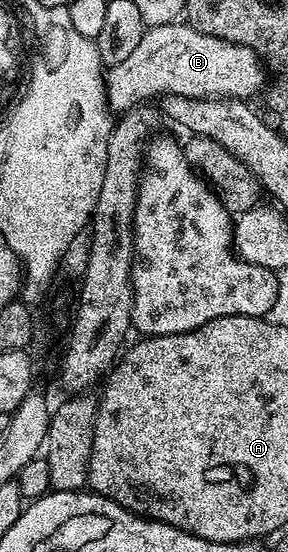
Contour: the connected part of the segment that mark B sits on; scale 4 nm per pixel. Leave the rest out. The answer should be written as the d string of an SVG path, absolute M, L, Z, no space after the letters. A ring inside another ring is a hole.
M178 21L175 23L168 23L167 25L159 25L158 27L151 27L146 29L136 49L133 50L131 54L129 54L123 61L119 61L119 65L108 68L108 70L104 72L105 100L109 102L110 112L113 113L124 113L130 111L132 107L144 104L146 101L156 100L158 97L166 94L166 92L171 95L191 97L192 99L243 99L249 101L252 100L252 95L257 95L260 93L261 86L263 86L262 91L266 86L264 70L266 71L266 68L263 66L263 60L261 56L257 54L257 52L252 51L251 49L247 49L238 43L228 43L227 41L223 41L217 37L204 35L203 33L196 31L193 27L190 27L188 22Z

